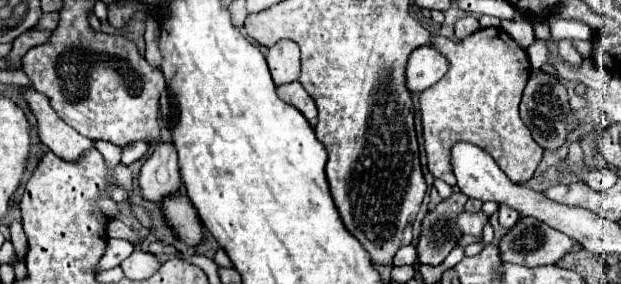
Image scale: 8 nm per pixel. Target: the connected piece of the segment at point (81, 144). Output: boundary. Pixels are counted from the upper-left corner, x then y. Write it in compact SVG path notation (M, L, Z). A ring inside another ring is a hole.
M21 87L19 93L25 97L31 113L37 119L37 133L43 145L47 145L57 157L65 161L77 161L81 153L93 147L93 141L79 135L71 125L67 125L49 105L49 99L35 91L33 87Z

